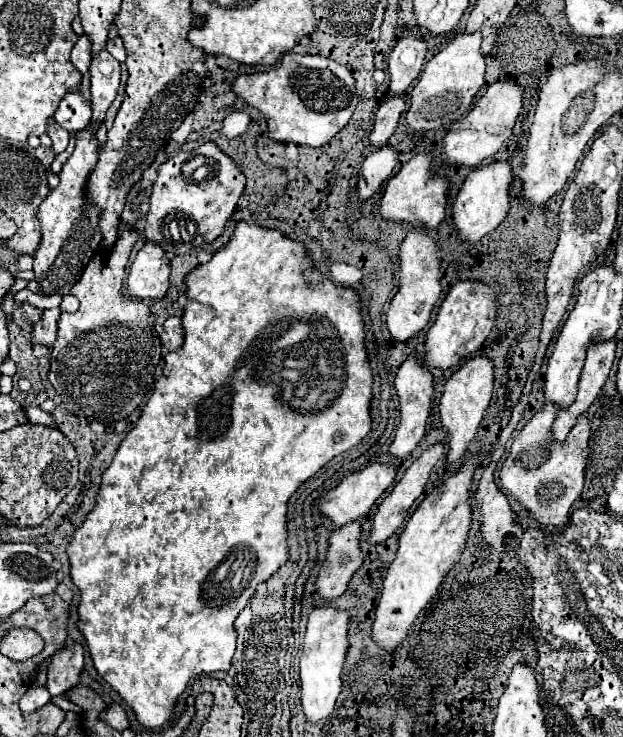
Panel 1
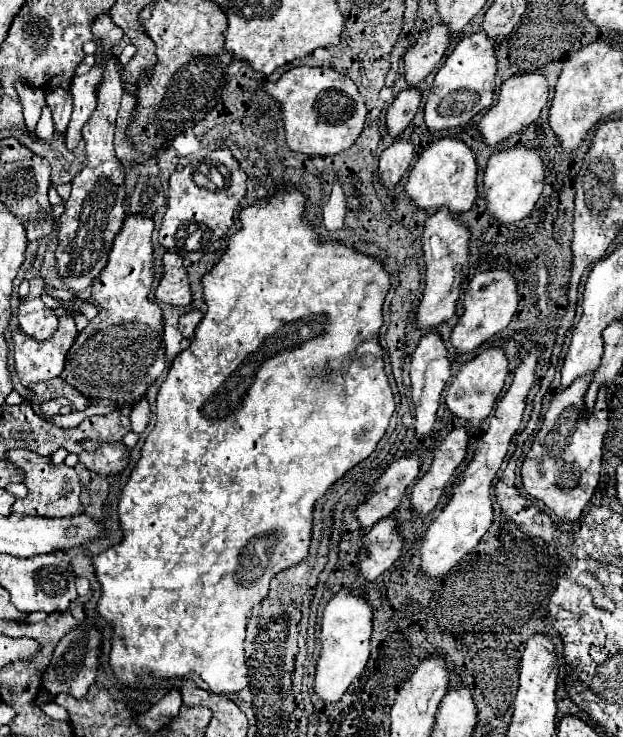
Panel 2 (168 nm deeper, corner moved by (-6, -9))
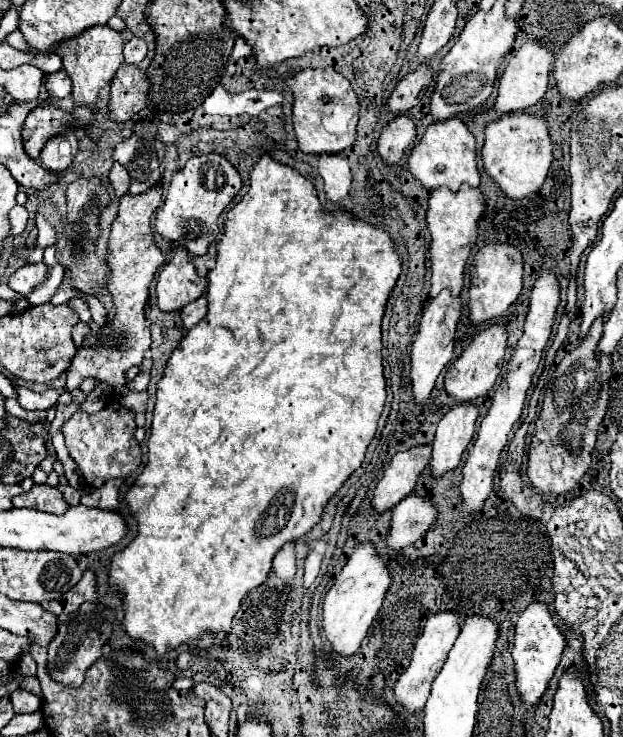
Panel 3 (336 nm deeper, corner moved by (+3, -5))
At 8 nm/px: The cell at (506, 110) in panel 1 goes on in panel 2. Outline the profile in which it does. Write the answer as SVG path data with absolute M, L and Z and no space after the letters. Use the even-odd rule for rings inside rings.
M530 73L530 75L518 75L518 77L510 77L508 81L502 83L500 87L500 95L498 95L498 103L490 107L490 111L482 117L482 121L478 123L478 131L482 137L482 143L490 149L494 149L496 145L504 143L512 133L520 133L526 131L530 127L530 123L534 123L540 115L540 111L544 109L544 105L548 103L548 83L542 75L538 73Z

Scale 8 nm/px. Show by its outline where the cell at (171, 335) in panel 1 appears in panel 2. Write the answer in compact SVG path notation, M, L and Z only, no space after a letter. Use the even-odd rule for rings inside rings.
M188 311L188 313L184 313L184 315L180 317L178 329L180 329L180 333L182 333L182 343L180 343L182 349L186 349L186 347L192 343L192 339L194 339L194 329L196 329L196 325L198 325L200 319L202 319L202 313L200 313L200 311Z

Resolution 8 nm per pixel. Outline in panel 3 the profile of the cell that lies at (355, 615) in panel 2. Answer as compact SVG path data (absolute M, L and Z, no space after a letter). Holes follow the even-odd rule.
M365 541L353 551L347 565L335 577L335 583L329 589L323 603L323 631L337 653L353 655L359 649L361 641L367 635L367 629L371 627L373 619L377 617L383 605L389 587L391 587L391 573L387 569L387 563L377 553L375 545L371 541Z

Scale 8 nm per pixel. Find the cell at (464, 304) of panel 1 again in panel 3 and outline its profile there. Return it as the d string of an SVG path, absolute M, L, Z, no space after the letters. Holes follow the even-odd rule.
M487 243L477 251L471 265L471 287L469 287L469 309L471 323L489 321L507 311L507 307L519 297L523 289L523 257L511 243Z

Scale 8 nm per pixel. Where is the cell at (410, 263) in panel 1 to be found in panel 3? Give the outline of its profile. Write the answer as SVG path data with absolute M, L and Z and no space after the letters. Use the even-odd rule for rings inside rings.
M463 183L455 193L447 187L439 187L429 197L427 225L431 233L431 297L437 297L443 289L451 289L453 295L459 295L463 289L463 271L471 253L471 247L477 241L477 219L485 209L483 191Z

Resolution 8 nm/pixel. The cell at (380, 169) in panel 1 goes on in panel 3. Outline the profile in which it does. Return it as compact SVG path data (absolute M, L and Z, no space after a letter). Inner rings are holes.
M397 115L393 121L389 121L383 127L383 133L379 137L379 153L385 159L385 163L395 165L403 157L405 149L415 141L417 125L415 119L409 115Z

